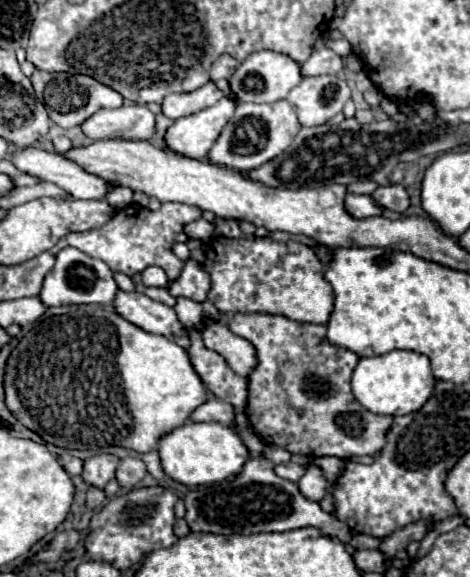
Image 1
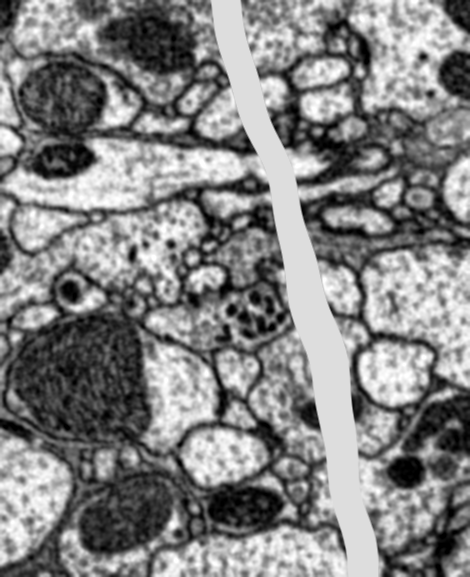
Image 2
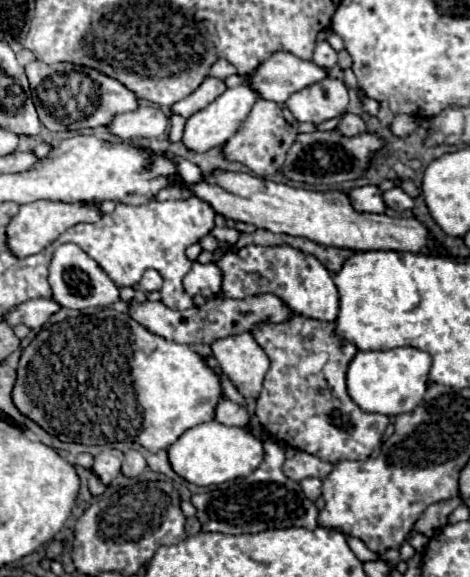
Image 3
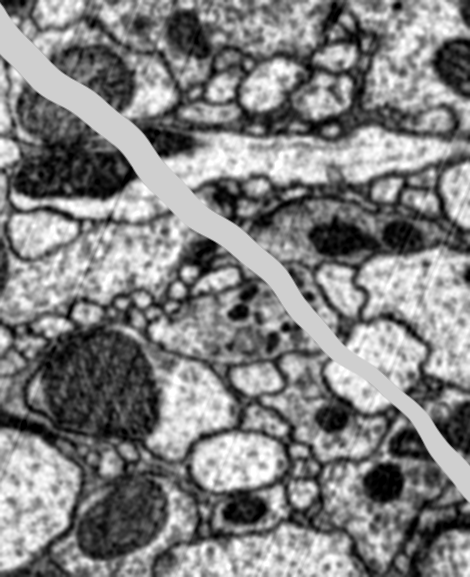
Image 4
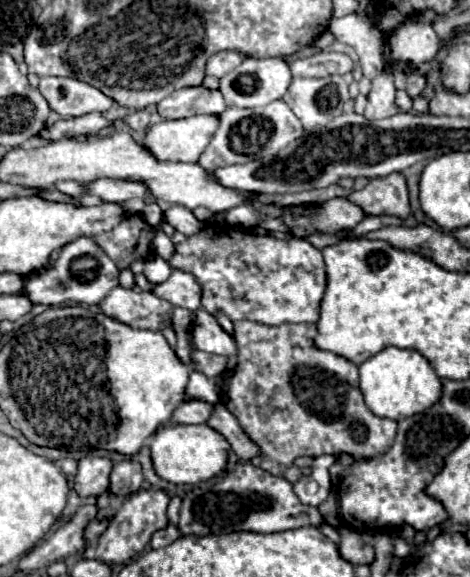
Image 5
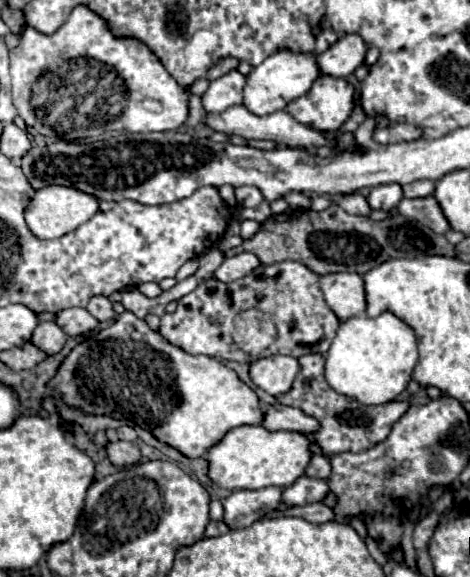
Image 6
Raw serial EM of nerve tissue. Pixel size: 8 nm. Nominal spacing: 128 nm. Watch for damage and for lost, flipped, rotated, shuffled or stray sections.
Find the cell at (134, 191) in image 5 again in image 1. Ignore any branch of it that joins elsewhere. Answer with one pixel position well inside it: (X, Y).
(50, 167)

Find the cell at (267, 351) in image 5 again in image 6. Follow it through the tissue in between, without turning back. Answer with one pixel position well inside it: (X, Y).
(346, 426)

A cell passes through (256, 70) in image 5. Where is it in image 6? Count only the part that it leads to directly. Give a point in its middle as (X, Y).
(349, 53)

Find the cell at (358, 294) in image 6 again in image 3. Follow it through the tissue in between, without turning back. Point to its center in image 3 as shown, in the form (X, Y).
(305, 286)

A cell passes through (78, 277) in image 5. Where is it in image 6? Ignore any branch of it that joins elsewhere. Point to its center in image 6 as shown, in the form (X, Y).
(101, 308)

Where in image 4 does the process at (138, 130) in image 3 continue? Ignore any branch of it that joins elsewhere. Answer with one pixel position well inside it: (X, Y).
(206, 115)

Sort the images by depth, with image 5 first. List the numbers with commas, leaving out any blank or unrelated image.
5, 1, 3, 2, 4, 6

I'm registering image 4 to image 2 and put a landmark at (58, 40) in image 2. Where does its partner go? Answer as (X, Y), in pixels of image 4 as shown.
(83, 28)

